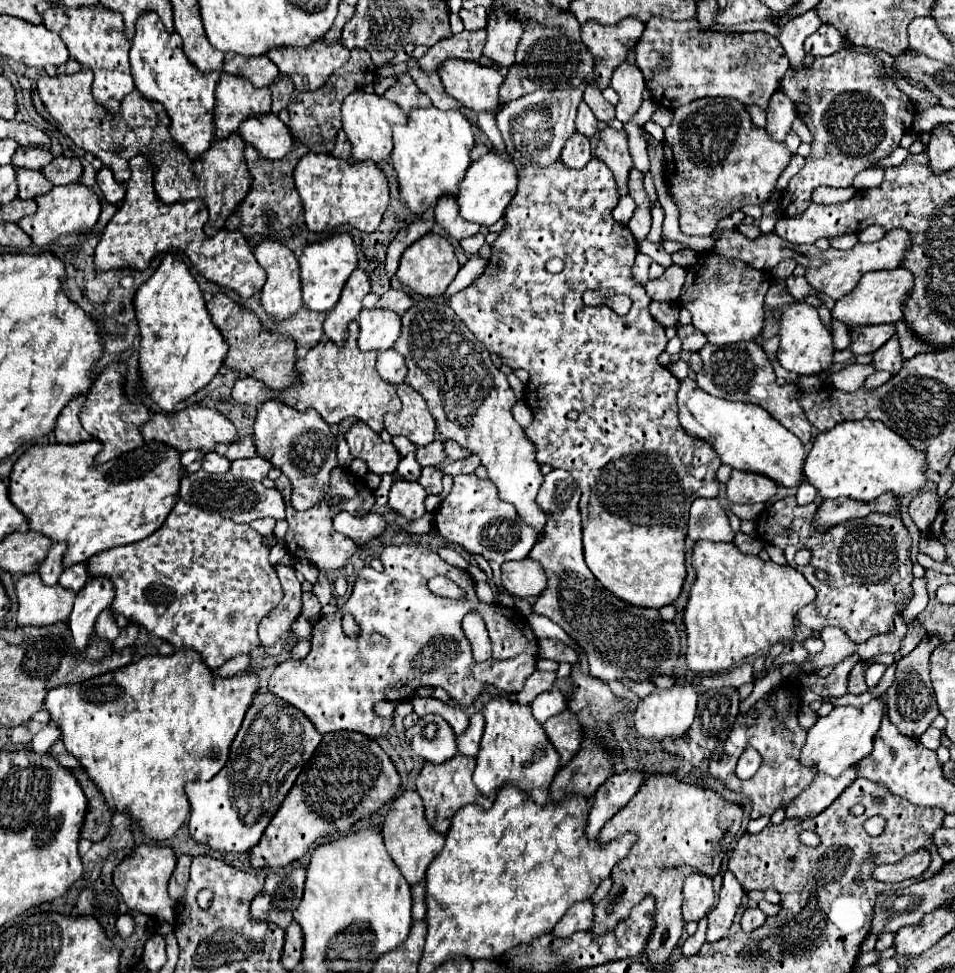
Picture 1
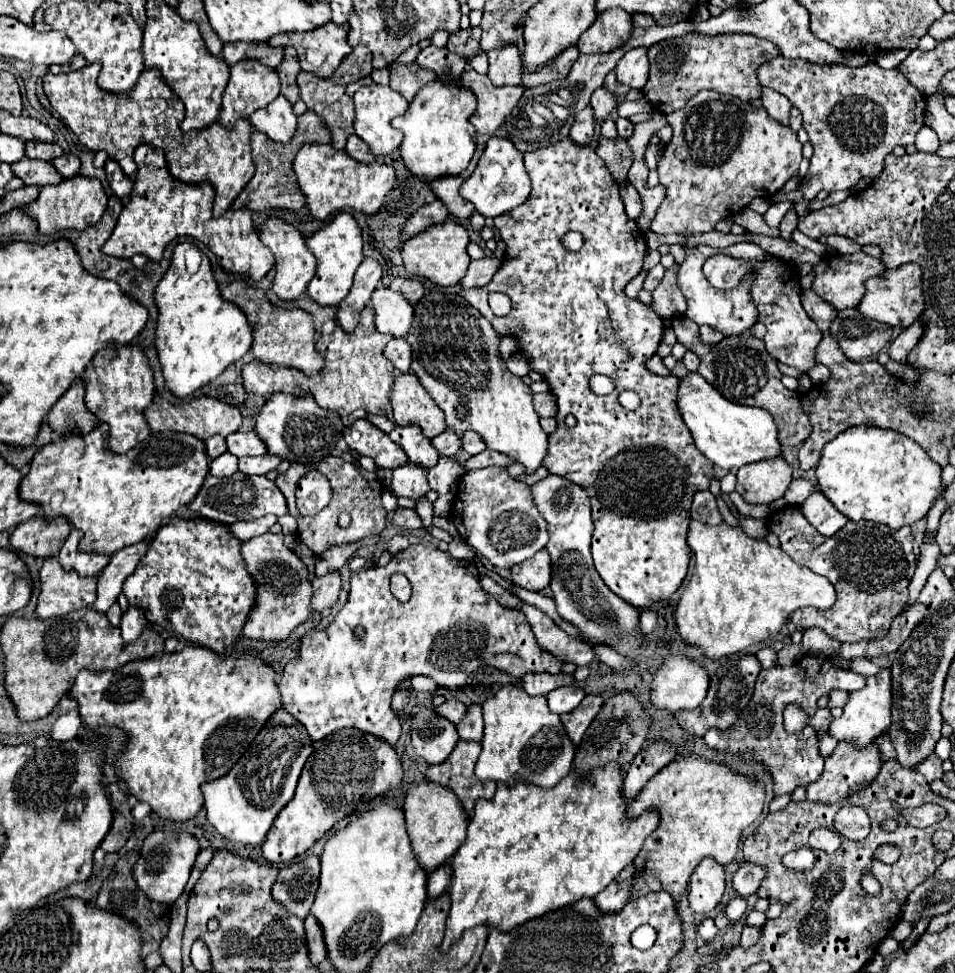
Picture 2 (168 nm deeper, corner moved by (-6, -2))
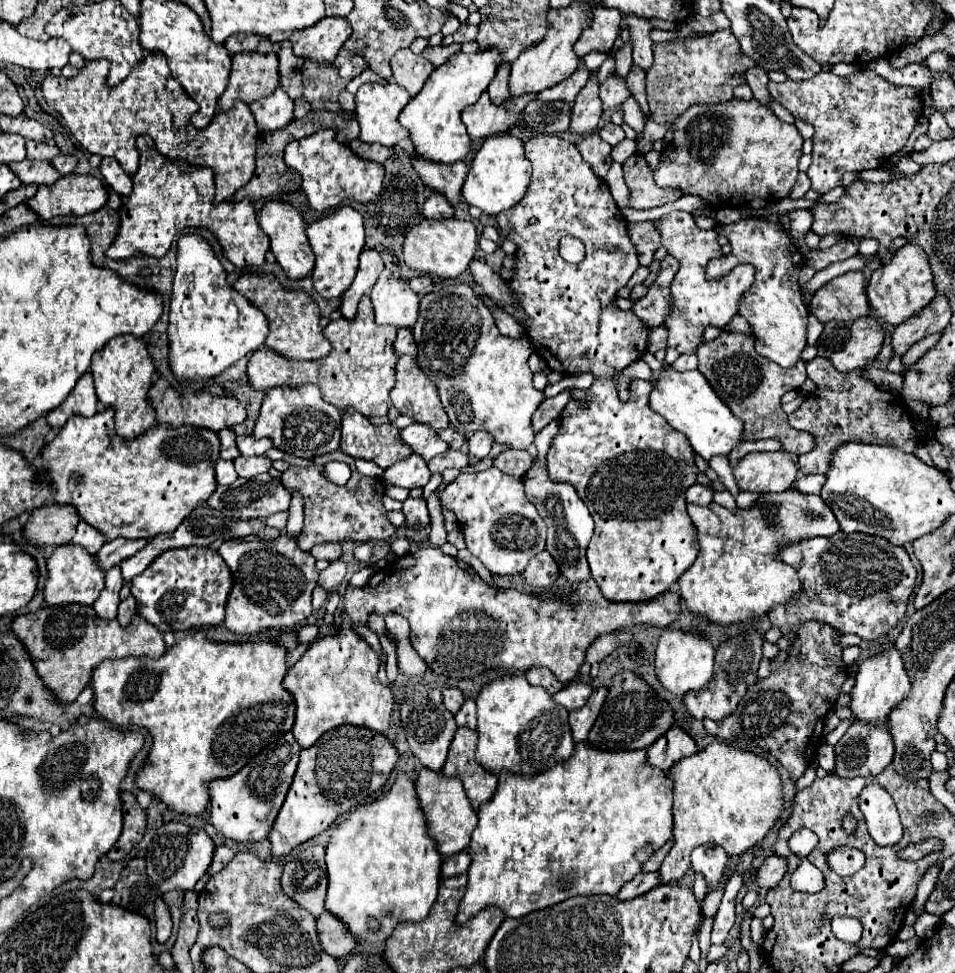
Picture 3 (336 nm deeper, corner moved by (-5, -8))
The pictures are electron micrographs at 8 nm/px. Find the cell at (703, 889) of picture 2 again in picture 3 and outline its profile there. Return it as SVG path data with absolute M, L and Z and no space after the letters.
M698 847L694 849L694 855L690 857L692 859L692 869L696 873L702 873L704 879L706 879L706 885L710 891L718 889L720 885L720 879L724 877L724 867L726 867L726 861L728 861L728 855L722 851L722 847Z

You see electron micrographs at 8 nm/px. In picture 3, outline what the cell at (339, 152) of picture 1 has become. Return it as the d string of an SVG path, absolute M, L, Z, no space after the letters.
M352 139L352 141L350 141L350 149L352 149L354 155L358 155L360 159L374 161L374 163L384 163L384 161L392 155L392 149L382 147L382 145L376 145L376 143L362 143L360 139Z

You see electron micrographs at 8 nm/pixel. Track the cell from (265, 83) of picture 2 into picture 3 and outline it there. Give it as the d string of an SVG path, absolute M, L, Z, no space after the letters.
M242 53L232 57L232 73L226 91L218 99L218 111L230 111L236 101L244 101L246 105L272 95L274 89L280 87L280 71L276 55L258 55L258 53Z

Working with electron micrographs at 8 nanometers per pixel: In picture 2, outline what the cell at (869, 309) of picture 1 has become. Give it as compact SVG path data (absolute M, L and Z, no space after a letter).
M915 263L901 265L899 269L887 269L885 273L871 277L865 281L865 297L859 303L859 311L875 319L879 323L887 323L893 329L905 329L909 327L925 309L925 299L923 299L923 271Z

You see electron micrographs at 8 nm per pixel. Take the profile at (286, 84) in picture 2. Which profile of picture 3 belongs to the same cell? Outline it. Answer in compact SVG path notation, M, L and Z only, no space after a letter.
M288 41L280 43L280 87L288 93L290 99L300 99L302 97L302 65L304 59L298 59L292 53L292 47Z

